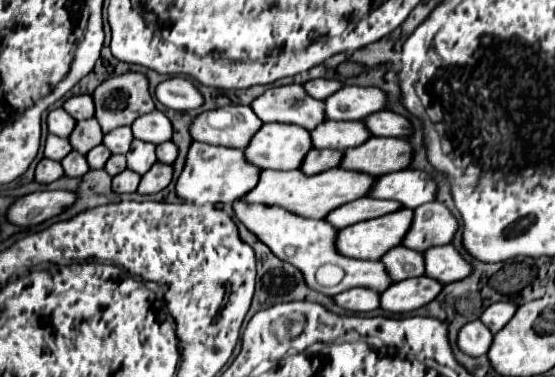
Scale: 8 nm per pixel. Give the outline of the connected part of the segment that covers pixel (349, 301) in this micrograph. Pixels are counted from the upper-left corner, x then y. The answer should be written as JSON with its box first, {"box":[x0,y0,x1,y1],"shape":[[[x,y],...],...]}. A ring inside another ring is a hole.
{"box":[334,289,380,313],"shape":[[[348,289],[344,293],[338,293],[334,297],[334,301],[348,309],[348,311],[356,311],[356,313],[368,313],[380,307],[380,293],[372,291],[372,289]]]}

